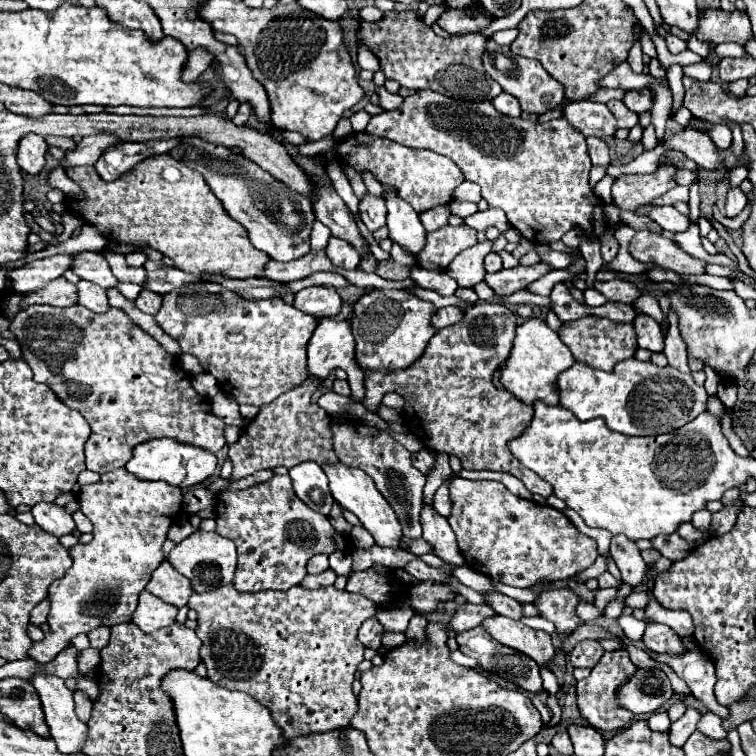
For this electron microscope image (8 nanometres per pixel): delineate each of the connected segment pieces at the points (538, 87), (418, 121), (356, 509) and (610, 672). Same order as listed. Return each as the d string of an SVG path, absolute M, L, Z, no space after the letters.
M488 39L486 43L486 53L484 53L484 69L486 73L500 83L500 87L514 95L518 101L520 101L520 107L522 111L528 111L528 113L536 113L536 115L542 115L550 109L556 109L560 103L562 103L562 97L564 97L564 91L562 91L562 85L550 77L544 67L536 61L536 59L526 59L526 57L520 57L520 55L514 55L510 51L510 47L506 45L496 45L492 43L492 39Z
M426 89L406 97L398 109L372 117L366 133L388 137L406 147L430 149L456 161L464 177L482 187L482 197L488 201L488 205L504 209L512 227L516 227L520 235L532 243L558 241L572 227L582 227L590 241L598 241L600 231L606 231L602 203L588 187L588 173L592 163L586 151L584 135L580 135L580 131L576 131L566 119L552 119L540 125L536 121L504 117L492 107L490 101L458 101Z
M342 463L324 467L324 471L330 479L330 491L332 491L334 499L360 519L362 527L374 537L376 545L390 547L390 549L400 549L402 547L402 525L400 525L396 513L392 511L392 507L386 503L386 499L380 495L380 491L372 483L372 479L364 471L344 467Z
M620 649L620 651L608 651L602 655L602 659L594 665L590 677L582 679L576 683L576 691L578 691L578 707L582 717L586 717L586 721L592 723L592 727L596 727L598 731L618 731L622 727L626 727L634 715L630 711L622 711L620 705L614 699L614 691L616 687L636 671L636 667L632 665L628 651Z

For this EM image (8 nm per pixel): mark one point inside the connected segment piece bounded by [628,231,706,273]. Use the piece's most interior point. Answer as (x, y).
(647, 247)

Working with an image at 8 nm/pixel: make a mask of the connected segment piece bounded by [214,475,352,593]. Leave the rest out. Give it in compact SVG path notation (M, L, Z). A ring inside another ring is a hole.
M274 475L270 481L252 485L242 491L222 491L216 497L216 533L222 537L228 537L234 541L238 547L238 565L236 565L236 575L234 575L234 585L238 591L264 591L264 589L280 589L286 591L294 585L300 585L302 579L306 577L306 563L312 555L316 553L334 553L338 549L348 551L350 549L350 539L346 535L340 535L334 531L330 525L328 517L312 511L306 507L292 489L292 481L288 475Z

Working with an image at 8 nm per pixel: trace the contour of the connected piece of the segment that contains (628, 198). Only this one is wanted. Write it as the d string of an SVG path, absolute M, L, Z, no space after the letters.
M660 167L652 175L620 175L618 179L614 179L614 185L612 185L612 201L614 201L614 205L618 209L636 211L640 205L652 203L656 197L664 195L668 189L672 189L676 185L674 183L674 171L676 171L676 167Z

